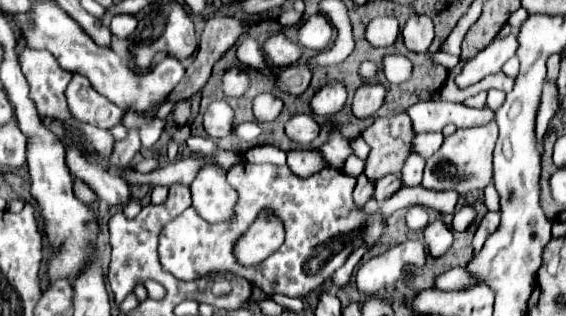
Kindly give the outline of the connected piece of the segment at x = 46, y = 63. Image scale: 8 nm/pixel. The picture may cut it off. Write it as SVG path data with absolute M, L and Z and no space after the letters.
M23 49L19 53L19 65L31 85L31 99L39 115L67 121L71 115L65 101L65 87L71 81L71 73L63 71L49 51Z

